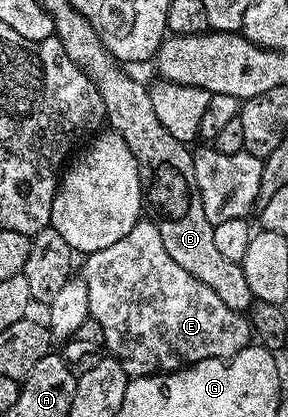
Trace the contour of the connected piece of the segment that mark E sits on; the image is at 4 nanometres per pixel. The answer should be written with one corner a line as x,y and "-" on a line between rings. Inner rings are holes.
140,220
133,232
121,236
117,244
109,244
109,248
86,255
84,262
87,263
81,277
82,285
87,287
90,321
96,322
103,330
106,353
111,353
108,355
118,361
128,379
181,370
206,358
231,358
253,338
250,321
240,311
229,308
209,284
181,268
181,264
177,264
177,260
165,250
165,240
158,225
151,222

